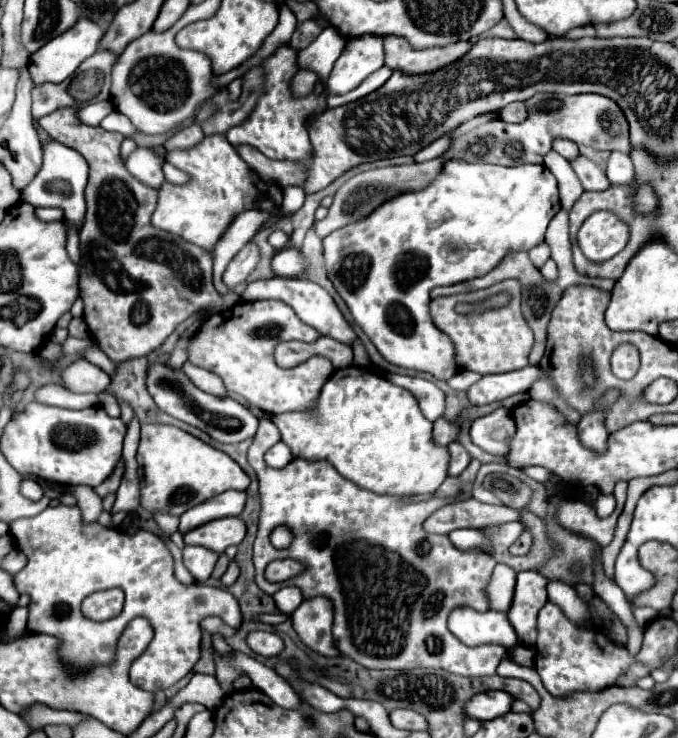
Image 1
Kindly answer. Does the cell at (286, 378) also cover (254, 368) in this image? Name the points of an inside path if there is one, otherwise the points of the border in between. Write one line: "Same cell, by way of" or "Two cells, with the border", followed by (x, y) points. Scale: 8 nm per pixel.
Same cell, by way of (270, 374)

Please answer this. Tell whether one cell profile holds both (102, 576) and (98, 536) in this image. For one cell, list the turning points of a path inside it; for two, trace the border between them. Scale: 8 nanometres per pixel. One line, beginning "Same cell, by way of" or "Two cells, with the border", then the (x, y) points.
Same cell, by way of (105, 556)

